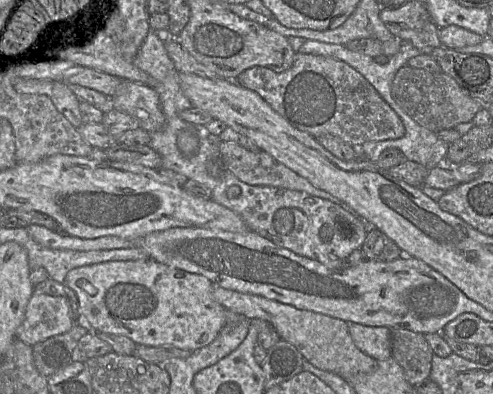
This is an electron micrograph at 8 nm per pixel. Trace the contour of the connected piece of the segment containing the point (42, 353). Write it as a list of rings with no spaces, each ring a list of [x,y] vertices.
[[[81,321],[75,323],[70,331],[32,346],[34,364],[39,373],[49,378],[70,364],[79,340],[89,332],[88,326]]]

